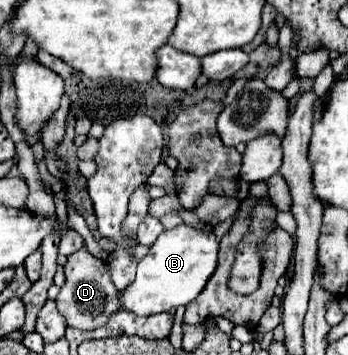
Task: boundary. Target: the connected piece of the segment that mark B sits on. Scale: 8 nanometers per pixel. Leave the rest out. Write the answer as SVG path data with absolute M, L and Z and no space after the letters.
M201 222L203 228L193 224L181 224L173 230L163 230L157 242L149 248L147 256L137 266L135 282L123 290L121 304L139 316L169 312L177 306L187 306L205 288L209 276L217 268L219 240L215 236L215 224Z

